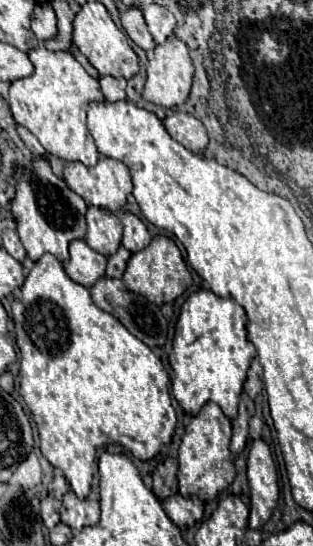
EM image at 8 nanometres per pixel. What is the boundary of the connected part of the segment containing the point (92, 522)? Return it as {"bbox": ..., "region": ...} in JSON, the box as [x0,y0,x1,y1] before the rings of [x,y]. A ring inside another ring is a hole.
{"bbox":[60,490,100,530],"region":[[[70,490],[64,495],[64,504],[60,508],[62,522],[72,530],[80,530],[86,526],[96,526],[100,520],[100,505],[96,500],[78,500]]]}

